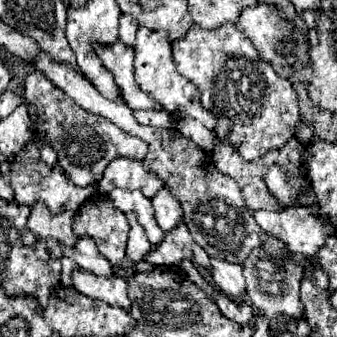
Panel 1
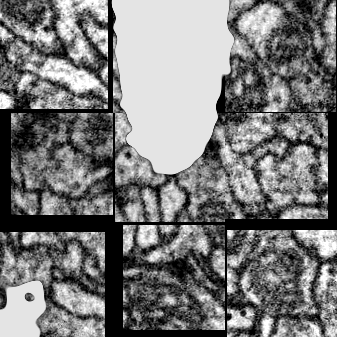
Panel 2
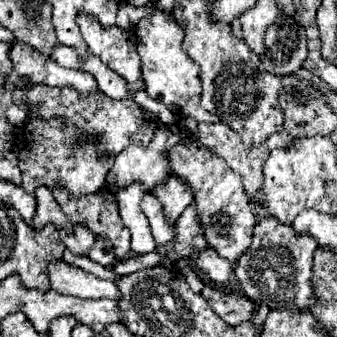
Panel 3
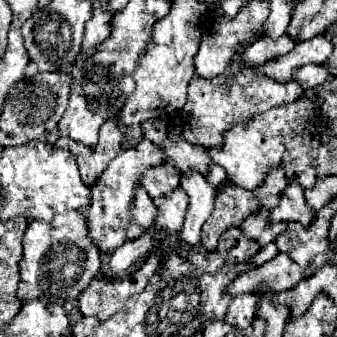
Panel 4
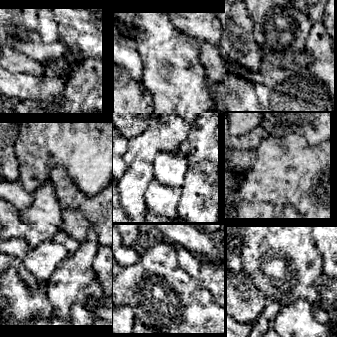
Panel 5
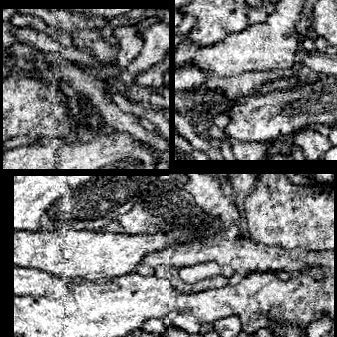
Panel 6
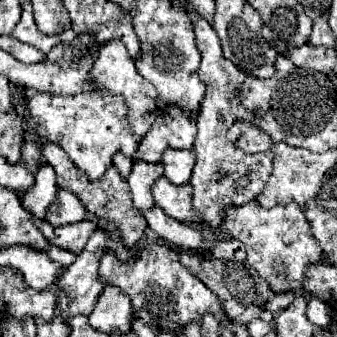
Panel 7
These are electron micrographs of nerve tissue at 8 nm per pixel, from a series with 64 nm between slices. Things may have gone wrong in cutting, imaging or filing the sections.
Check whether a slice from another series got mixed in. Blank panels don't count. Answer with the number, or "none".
6

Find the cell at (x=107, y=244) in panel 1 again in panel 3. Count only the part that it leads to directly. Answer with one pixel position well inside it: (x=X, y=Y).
(x=100, y=214)

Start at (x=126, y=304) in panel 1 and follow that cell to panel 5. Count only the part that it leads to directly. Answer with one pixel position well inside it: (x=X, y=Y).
(x=42, y=261)

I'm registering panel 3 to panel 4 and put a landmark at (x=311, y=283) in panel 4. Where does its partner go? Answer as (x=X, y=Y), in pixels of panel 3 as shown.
(x=27, y=290)

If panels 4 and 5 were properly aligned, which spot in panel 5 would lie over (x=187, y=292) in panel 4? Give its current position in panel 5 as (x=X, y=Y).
(x=148, y=288)

